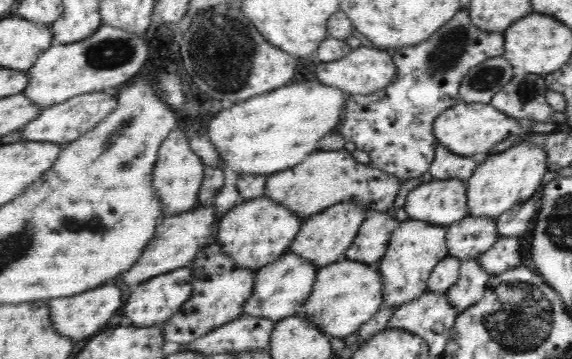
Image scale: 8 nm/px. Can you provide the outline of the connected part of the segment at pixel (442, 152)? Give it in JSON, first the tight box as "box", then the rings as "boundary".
{"box":[429,144,480,182],"boundary":[[[438,144],[429,172],[436,180],[461,179],[467,182],[479,164],[480,161],[472,156],[456,155],[448,151],[448,148]]]}

